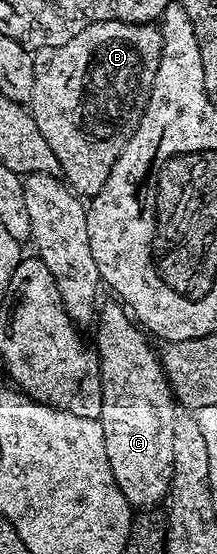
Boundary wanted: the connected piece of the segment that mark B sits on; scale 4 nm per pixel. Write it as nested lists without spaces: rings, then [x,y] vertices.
[[[93,22],[88,28],[76,32],[76,36],[72,36],[72,40],[68,40],[68,44],[46,46],[34,54],[34,83],[32,84],[32,96],[28,103],[28,109],[36,120],[36,128],[40,128],[40,136],[44,136],[44,140],[48,140],[52,152],[56,155],[61,177],[66,185],[83,199],[93,198],[95,194],[100,192],[100,188],[104,188],[104,184],[108,184],[112,164],[116,164],[116,160],[120,160],[120,152],[124,152],[124,144],[128,144],[132,132],[136,132],[136,128],[140,124],[140,116],[150,99],[152,84],[156,80],[156,72],[160,68],[161,51],[162,31],[157,25],[136,22]]]

